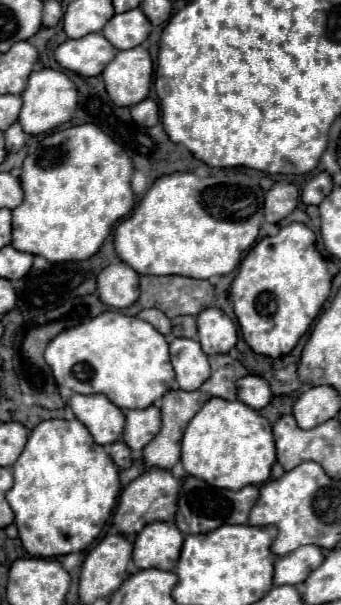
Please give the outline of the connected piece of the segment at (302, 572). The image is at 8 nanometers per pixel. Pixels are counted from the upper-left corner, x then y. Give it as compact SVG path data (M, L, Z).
M314 544L298 548L288 556L280 556L276 560L276 584L302 584L310 572L314 572L322 564L322 550Z

